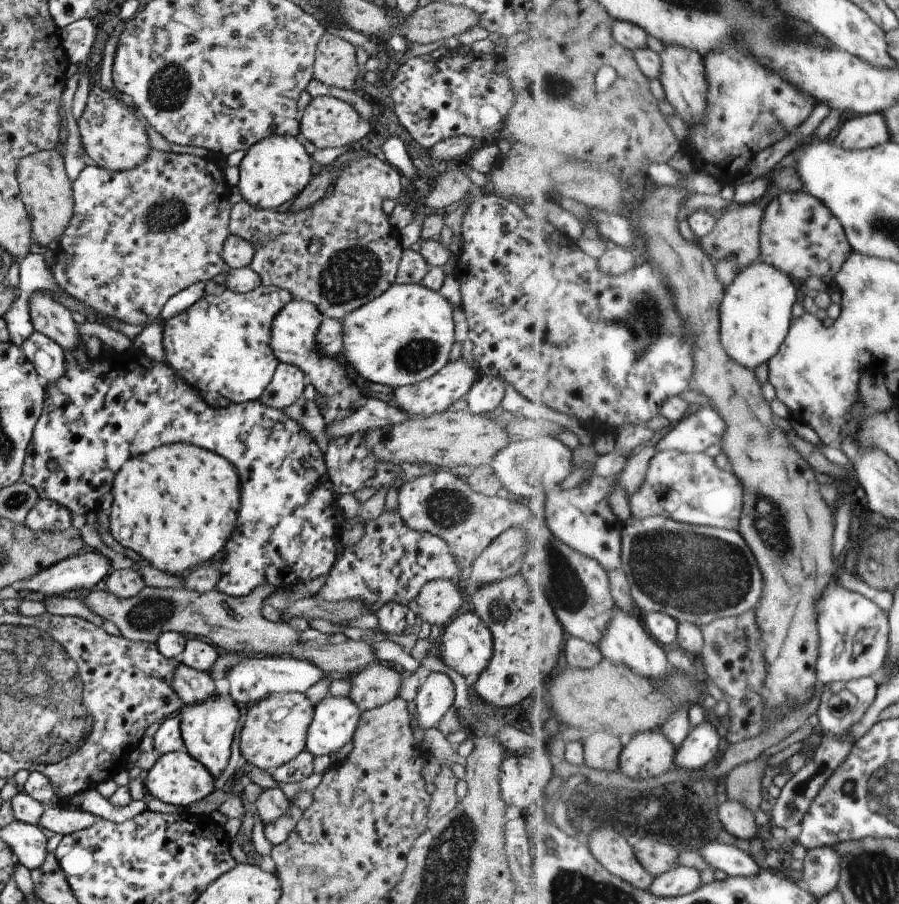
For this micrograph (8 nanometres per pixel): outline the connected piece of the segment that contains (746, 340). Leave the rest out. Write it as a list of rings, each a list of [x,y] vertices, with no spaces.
[[[761,258],[743,268],[728,287],[721,306],[722,344],[729,356],[741,366],[754,370],[759,364],[768,364],[780,352],[794,319],[793,306],[799,301],[793,282],[783,270]]]

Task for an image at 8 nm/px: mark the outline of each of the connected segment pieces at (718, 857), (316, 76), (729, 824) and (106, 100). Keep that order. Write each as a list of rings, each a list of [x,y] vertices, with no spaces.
[[[709,842],[701,848],[699,853],[707,864],[724,871],[728,877],[753,876],[761,871],[749,852],[747,853],[733,844]]]
[[[325,31],[315,48],[312,79],[326,87],[351,91],[358,74],[354,47]]]
[[[726,798],[719,802],[720,820],[724,828],[737,839],[751,840],[757,838],[760,826],[755,822],[755,812],[745,806],[745,802],[737,802],[737,798]]]
[[[99,83],[90,85],[85,108],[76,122],[83,151],[95,166],[111,172],[130,170],[141,164],[147,158],[149,150],[152,150],[145,133],[145,124],[139,122],[128,105],[131,104],[123,96],[122,100],[115,98],[111,92],[103,90]]]

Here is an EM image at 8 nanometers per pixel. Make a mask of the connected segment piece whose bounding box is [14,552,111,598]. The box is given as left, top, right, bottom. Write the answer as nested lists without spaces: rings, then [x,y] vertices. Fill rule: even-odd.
[[[83,552],[44,567],[19,581],[14,587],[39,592],[47,597],[61,596],[73,590],[93,590],[111,571],[110,561],[99,552]]]

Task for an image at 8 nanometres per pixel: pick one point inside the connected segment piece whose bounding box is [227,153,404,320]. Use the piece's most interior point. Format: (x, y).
(340, 253)

